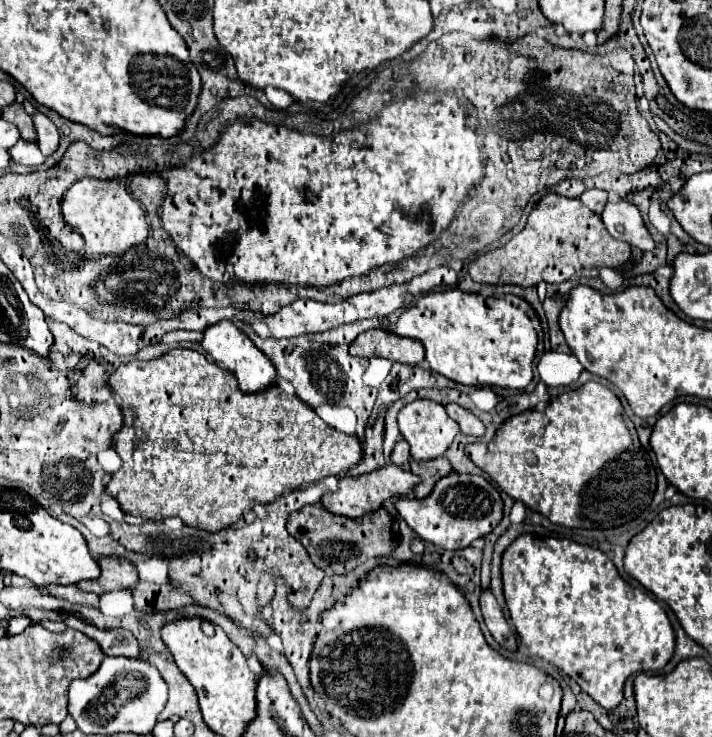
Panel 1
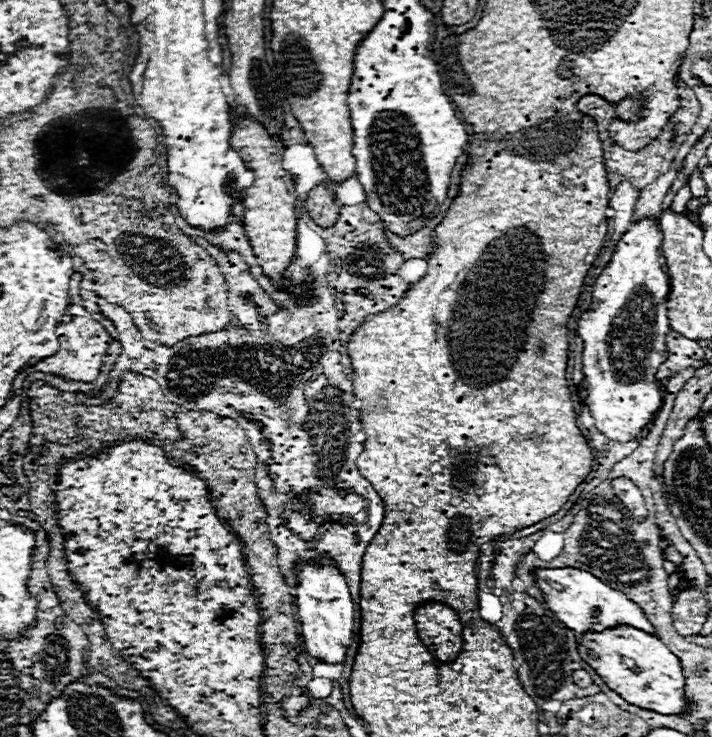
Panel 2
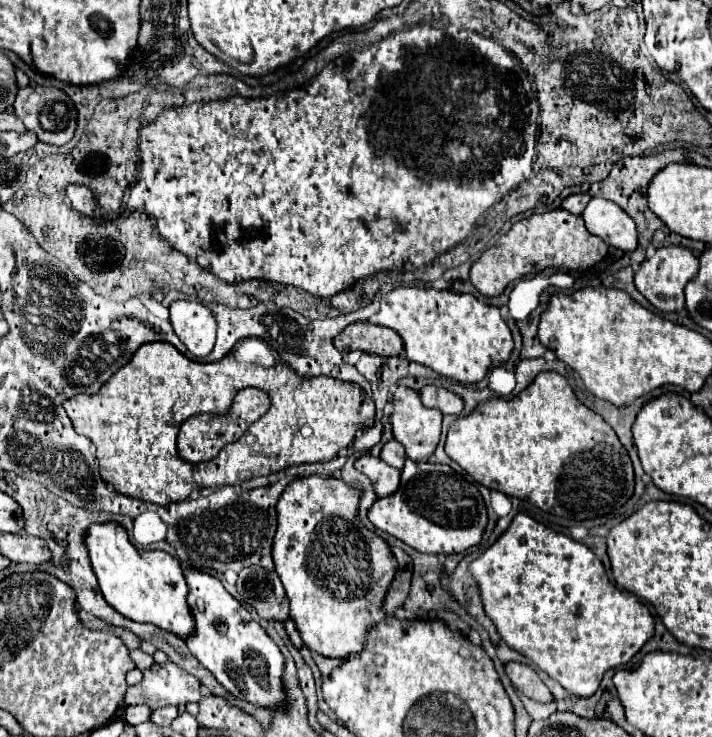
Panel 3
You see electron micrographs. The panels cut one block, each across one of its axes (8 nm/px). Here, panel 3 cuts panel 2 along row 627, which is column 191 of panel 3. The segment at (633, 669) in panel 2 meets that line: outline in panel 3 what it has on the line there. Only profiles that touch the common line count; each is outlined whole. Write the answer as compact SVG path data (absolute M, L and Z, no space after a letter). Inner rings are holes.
M120 522L90 524L84 544L100 590L114 610L130 620L156 624L162 630L178 634L180 638L186 638L194 630L192 614L186 604L188 586L174 556L162 550L138 550Z

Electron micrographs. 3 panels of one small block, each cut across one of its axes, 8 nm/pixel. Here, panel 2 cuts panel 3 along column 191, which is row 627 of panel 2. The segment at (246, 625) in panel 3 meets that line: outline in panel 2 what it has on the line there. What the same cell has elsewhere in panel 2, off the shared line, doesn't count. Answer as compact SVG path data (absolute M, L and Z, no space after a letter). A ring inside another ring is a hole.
M538 568L534 572L534 580L544 596L548 610L564 622L570 630L586 632L586 630L606 630L612 624L634 624L634 628L642 628L644 632L654 632L650 622L644 618L642 610L628 600L626 594L606 586L594 574L580 568Z

